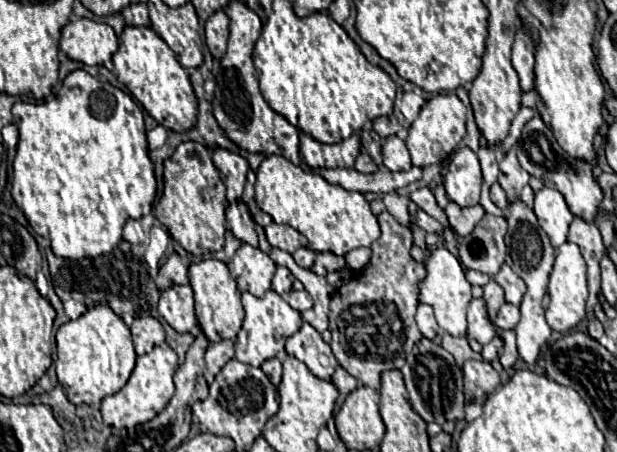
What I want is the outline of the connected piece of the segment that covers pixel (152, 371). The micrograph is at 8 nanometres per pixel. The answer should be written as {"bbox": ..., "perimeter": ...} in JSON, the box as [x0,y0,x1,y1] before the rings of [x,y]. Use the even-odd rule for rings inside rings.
{"bbox":[102,343,176,427],"perimeter":[[[164,343],[152,349],[146,355],[140,355],[136,359],[136,367],[128,379],[128,383],[114,395],[108,395],[102,399],[102,419],[110,427],[136,427],[144,421],[150,421],[164,409],[164,405],[170,401],[174,393],[174,383],[172,377],[176,373],[176,353]]]}

